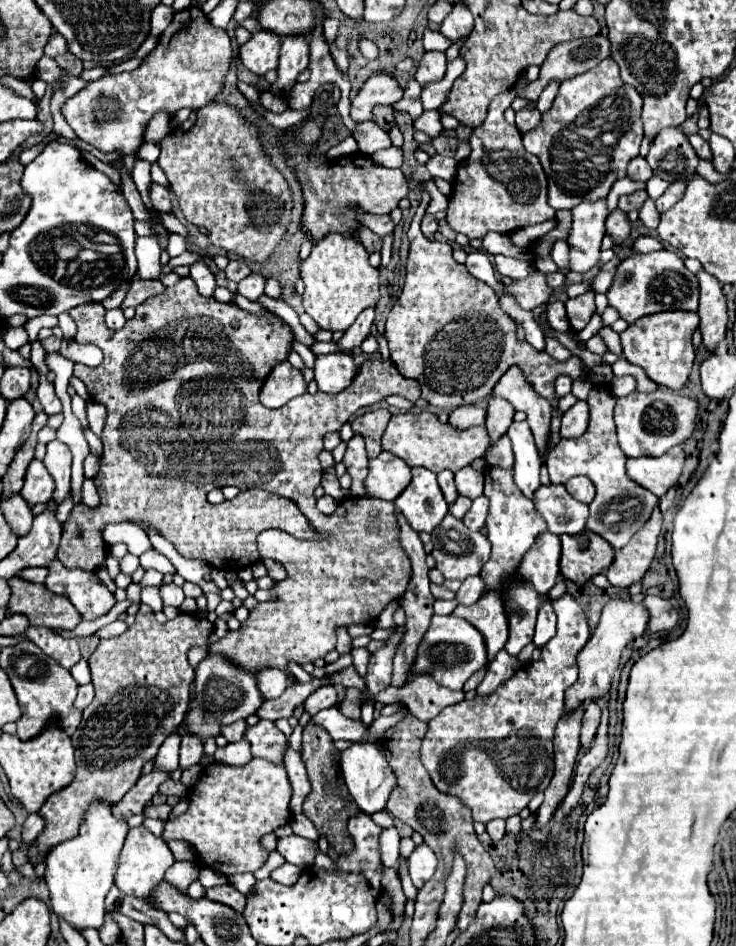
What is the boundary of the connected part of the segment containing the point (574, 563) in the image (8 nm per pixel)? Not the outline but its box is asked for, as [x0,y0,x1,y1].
[560,529,614,585]

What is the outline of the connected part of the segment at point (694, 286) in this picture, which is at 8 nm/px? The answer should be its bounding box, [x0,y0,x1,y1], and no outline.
[606,249,698,323]

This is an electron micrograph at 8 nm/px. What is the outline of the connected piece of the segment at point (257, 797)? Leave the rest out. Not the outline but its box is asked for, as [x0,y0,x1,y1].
[162,759,290,875]

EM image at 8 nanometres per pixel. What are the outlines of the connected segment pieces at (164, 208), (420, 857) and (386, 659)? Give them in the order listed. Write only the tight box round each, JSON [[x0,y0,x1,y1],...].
[[150,183,172,213],[408,843,436,889],[366,627,400,695]]

